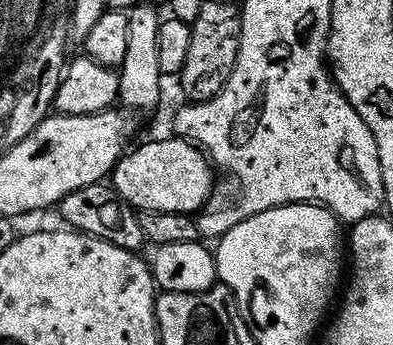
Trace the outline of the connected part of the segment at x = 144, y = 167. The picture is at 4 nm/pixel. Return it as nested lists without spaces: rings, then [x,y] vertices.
[[[173,138],[150,139],[135,151],[127,150],[114,165],[114,191],[139,212],[166,211],[169,214],[190,215],[201,212],[211,202],[210,186],[214,183],[215,172],[209,158],[191,140]]]

